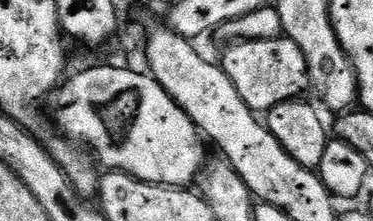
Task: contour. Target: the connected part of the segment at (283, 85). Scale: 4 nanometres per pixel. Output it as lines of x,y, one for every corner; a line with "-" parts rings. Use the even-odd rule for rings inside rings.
240,39
227,47
230,48
220,58
220,66
224,73
228,73
232,85
236,85
240,97
244,97
244,105
248,105
254,112
271,111
276,105
305,96
311,90
308,62
299,45
292,39

